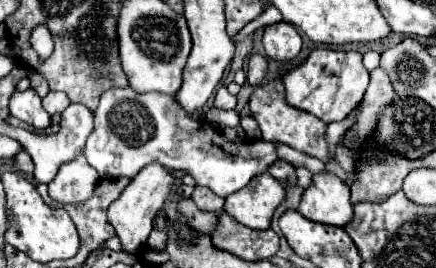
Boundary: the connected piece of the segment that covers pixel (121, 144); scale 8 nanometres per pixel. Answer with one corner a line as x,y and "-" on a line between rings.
130,87
108,89
108,93
100,97
100,105
94,111
94,131
86,141
84,157
100,177
112,179
122,175
134,177
144,165
160,161
174,171
188,171
196,179
196,185
208,187
220,197
236,193
278,159
274,143
262,139
230,143
222,137
222,129
188,117
172,95
142,95

